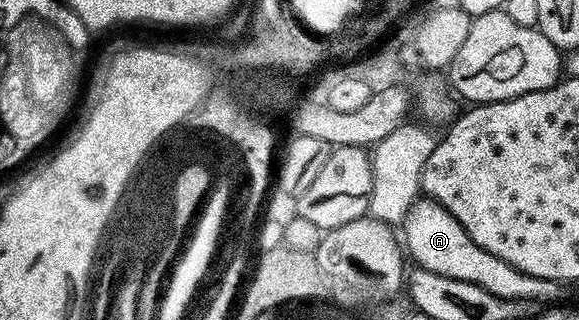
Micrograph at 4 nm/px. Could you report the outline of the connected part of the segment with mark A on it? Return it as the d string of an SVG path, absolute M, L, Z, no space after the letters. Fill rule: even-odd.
M423 195L408 207L401 220L402 236L405 238L405 249L410 260L425 271L433 271L449 279L461 279L465 283L473 283L477 287L485 287L493 295L501 299L517 299L542 303L555 297L561 289L560 282L534 277L528 273L520 273L509 263L497 259L489 251L476 248L467 236L465 227L457 223L457 219L445 206L430 197ZM407 236L407 241L406 237ZM412 257L412 259L411 259Z

